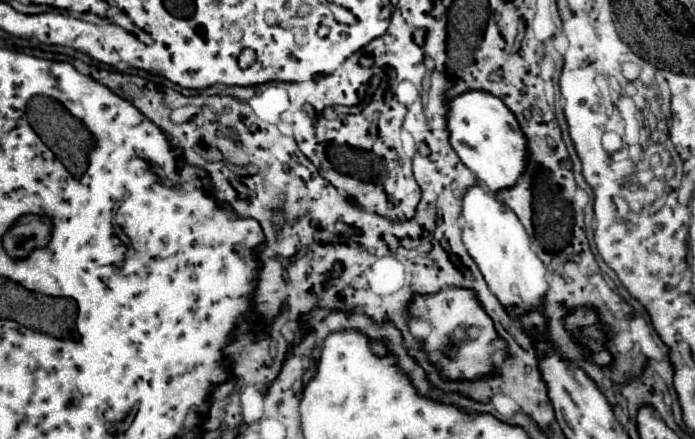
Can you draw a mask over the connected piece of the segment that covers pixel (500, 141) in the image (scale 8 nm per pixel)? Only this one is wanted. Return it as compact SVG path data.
M467 90L447 100L447 104L449 142L461 162L491 192L513 186L523 174L527 162L527 142L513 112L501 102L501 98L483 90Z

